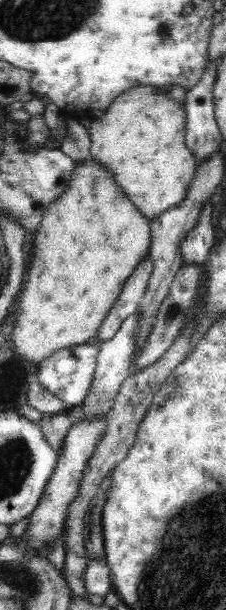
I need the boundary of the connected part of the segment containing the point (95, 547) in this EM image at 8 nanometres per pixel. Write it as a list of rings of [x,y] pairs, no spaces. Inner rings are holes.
[[[111,476],[105,477],[97,492],[91,499],[83,517],[82,535],[87,555],[92,559],[105,559],[102,535],[102,511],[106,500],[106,493],[111,487]]]

